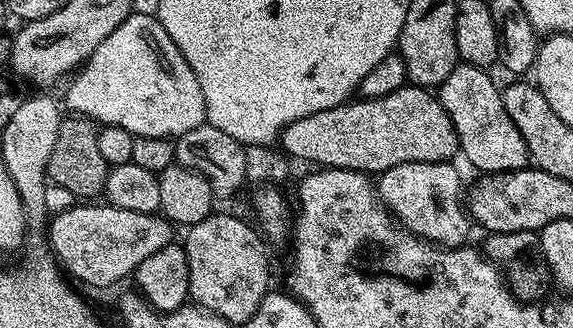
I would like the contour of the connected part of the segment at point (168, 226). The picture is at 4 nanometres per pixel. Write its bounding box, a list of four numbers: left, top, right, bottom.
[49,204,175,286]

